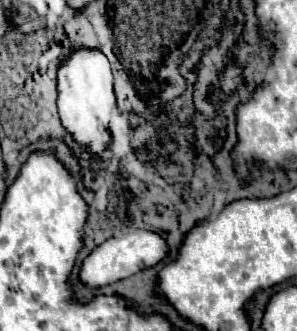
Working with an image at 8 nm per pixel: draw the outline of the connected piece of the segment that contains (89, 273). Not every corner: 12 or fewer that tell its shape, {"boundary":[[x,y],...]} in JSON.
{"boundary":[[129,229],[97,245],[79,281],[99,289],[159,263],[165,241]]}

